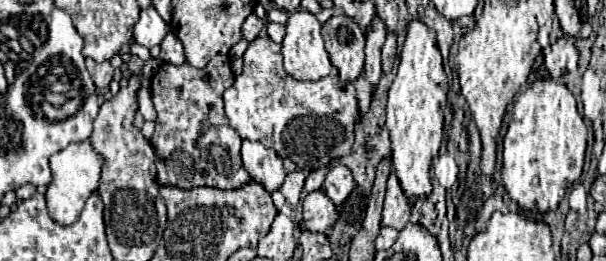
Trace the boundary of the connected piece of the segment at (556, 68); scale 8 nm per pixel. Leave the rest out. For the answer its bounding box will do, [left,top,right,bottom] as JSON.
[544,37,579,79]

